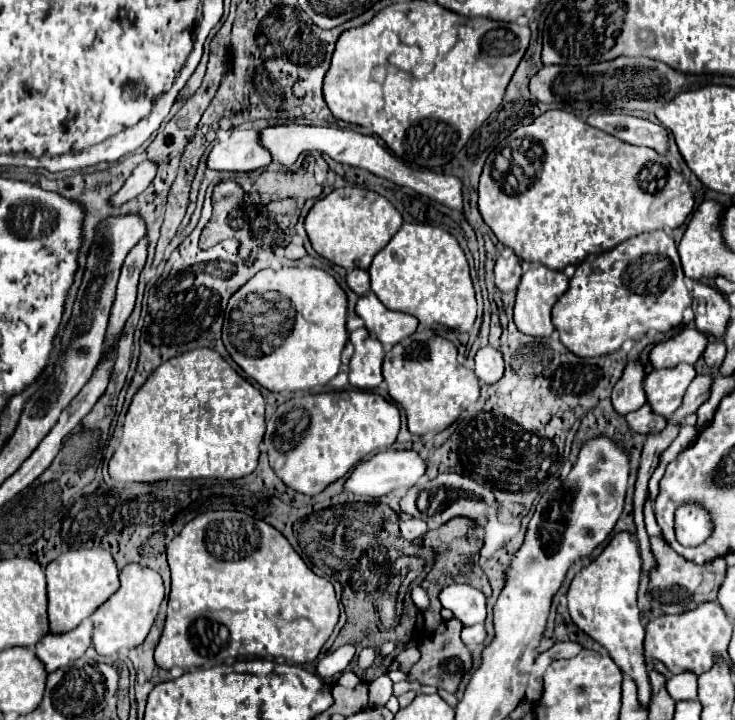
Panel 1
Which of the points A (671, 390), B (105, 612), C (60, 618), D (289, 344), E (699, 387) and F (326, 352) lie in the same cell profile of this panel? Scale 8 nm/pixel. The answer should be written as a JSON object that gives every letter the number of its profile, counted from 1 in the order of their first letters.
{"A":1,"B":2,"C":3,"D":4,"E":5,"F":4}

